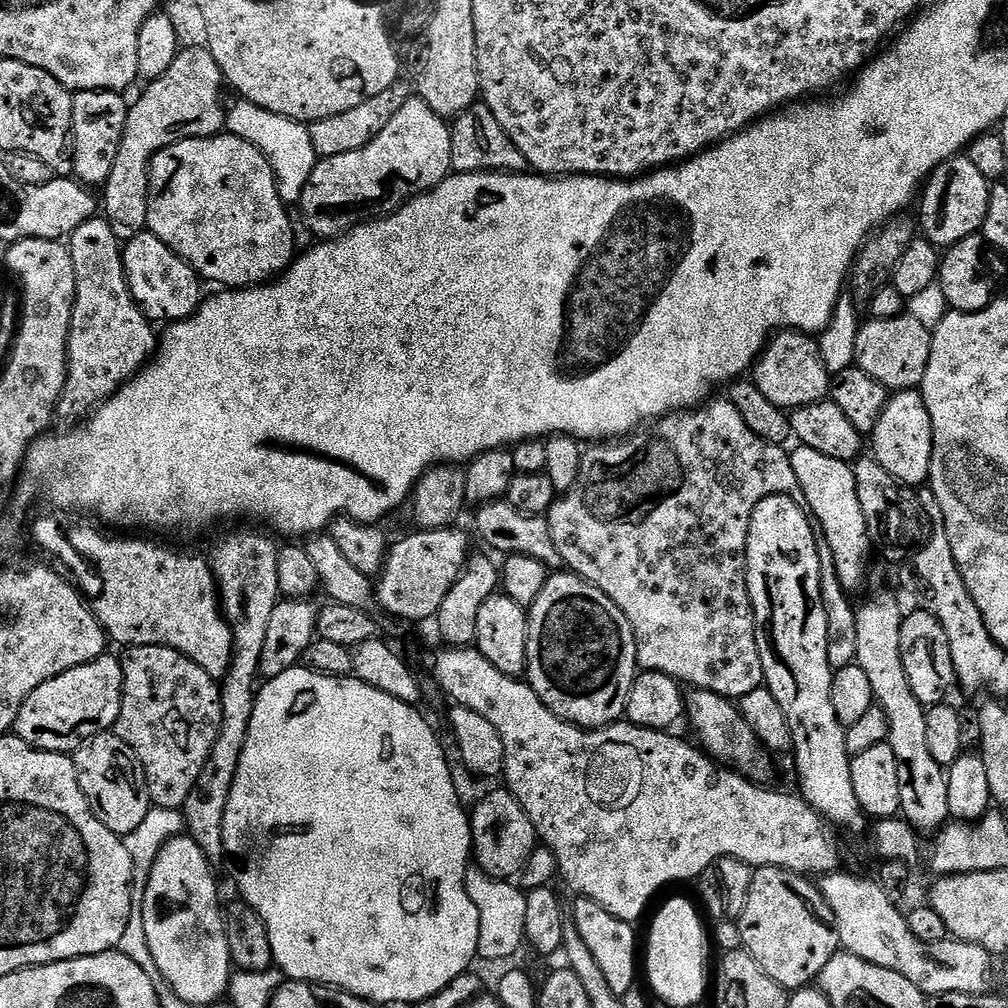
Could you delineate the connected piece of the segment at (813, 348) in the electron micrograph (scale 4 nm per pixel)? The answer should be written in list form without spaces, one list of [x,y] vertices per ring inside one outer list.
[[[791,330],[777,331],[750,369],[752,383],[762,390],[762,394],[766,394],[766,398],[770,398],[770,402],[774,402],[774,406],[785,410],[829,399],[832,377],[826,362],[822,362],[819,339],[806,332]]]

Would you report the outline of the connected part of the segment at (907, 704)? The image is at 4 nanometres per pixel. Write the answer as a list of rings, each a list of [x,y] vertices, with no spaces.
[[[880,588],[864,605],[856,608],[858,622],[858,654],[856,665],[866,674],[870,681],[870,690],[874,690],[874,698],[879,708],[886,714],[888,723],[888,739],[886,741],[894,750],[894,758],[898,758],[898,794],[900,795],[900,816],[908,821],[917,833],[935,834],[949,823],[950,794],[948,793],[948,777],[945,769],[940,767],[934,758],[930,758],[930,750],[926,743],[926,706],[914,698],[914,690],[910,690],[910,678],[906,678],[906,666],[902,666],[902,611],[896,596],[886,589]]]

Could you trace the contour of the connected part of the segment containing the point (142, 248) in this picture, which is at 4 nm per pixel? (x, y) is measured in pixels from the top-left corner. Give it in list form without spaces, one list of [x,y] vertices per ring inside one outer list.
[[[150,231],[130,238],[123,245],[124,274],[130,286],[130,294],[144,315],[153,322],[175,322],[185,320],[196,313],[202,303],[200,287],[202,281],[188,263],[166,246]]]

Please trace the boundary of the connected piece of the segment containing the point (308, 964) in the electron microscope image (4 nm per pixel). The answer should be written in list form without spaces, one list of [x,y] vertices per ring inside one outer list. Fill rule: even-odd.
[[[297,666],[297,667],[295,667],[295,668],[291,668],[291,669],[290,669],[290,670],[286,670],[286,671],[285,671],[285,672],[283,672],[283,673],[282,673],[282,674],[278,674],[278,678],[274,678],[274,679],[273,679],[273,680],[269,680],[269,681],[267,681],[267,683],[265,683],[265,684],[264,684],[264,685],[263,685],[263,687],[261,687],[261,688],[260,688],[260,689],[259,689],[259,691],[257,691],[257,694],[256,694],[256,705],[255,705],[255,706],[254,706],[254,714],[253,714],[253,715],[252,715],[252,717],[251,717],[251,718],[250,718],[250,730],[249,730],[249,731],[248,731],[248,737],[247,737],[247,738],[246,738],[246,746],[245,746],[245,747],[244,747],[244,749],[243,749],[243,750],[242,750],[242,758],[241,758],[241,759],[240,759],[240,761],[239,761],[239,762],[238,762],[238,774],[234,774],[234,786],[233,786],[233,787],[232,787],[232,789],[231,789],[231,790],[230,790],[230,798],[229,798],[229,799],[228,799],[228,801],[227,801],[227,802],[226,802],[226,818],[225,818],[225,819],[224,819],[224,825],[223,825],[223,826],[222,826],[222,842],[223,842],[223,843],[224,843],[224,854],[225,854],[225,857],[228,857],[228,858],[231,858],[231,856],[233,856],[233,858],[234,858],[234,859],[236,859],[236,888],[237,888],[237,890],[238,890],[238,891],[240,891],[240,892],[241,892],[241,894],[242,894],[242,895],[244,895],[244,896],[241,896],[241,897],[242,897],[242,900],[243,900],[243,903],[246,903],[246,904],[248,904],[248,905],[250,905],[250,906],[251,906],[251,907],[252,907],[252,909],[254,909],[254,911],[255,911],[255,912],[256,912],[256,913],[258,913],[258,914],[259,914],[259,915],[260,915],[260,917],[261,917],[261,918],[262,918],[262,922],[266,922],[266,930],[267,930],[267,931],[268,931],[268,933],[269,933],[269,934],[270,934],[270,946],[271,946],[271,947],[272,947],[272,958],[273,958],[273,961],[274,961],[274,964],[275,964],[275,967],[276,967],[276,968],[277,968],[277,969],[279,969],[279,971],[280,971],[280,972],[281,972],[281,973],[283,973],[283,975],[284,975],[284,976],[285,976],[285,977],[287,977],[287,979],[288,979],[288,980],[306,980],[306,981],[309,981],[309,982],[311,982],[311,983],[314,983],[314,984],[323,984],[323,985],[325,985],[325,986],[331,986],[331,987],[334,987],[334,988],[339,988],[339,989],[340,989],[340,991],[341,991],[341,992],[349,992],[349,993],[350,993],[350,994],[354,994],[354,995],[355,995],[355,996],[361,996],[361,998],[363,998],[363,999],[364,999],[364,1000],[373,1000],[373,1001],[374,1001],[374,1003],[375,1003],[375,1004],[377,1004],[377,1005],[378,1005],[378,1006],[384,1006],[384,1004],[408,1004],[408,1006],[415,1006],[415,1004],[417,1004],[417,1003],[418,1003],[418,1002],[422,1002],[422,1001],[423,1001],[423,1000],[425,1000],[425,999],[426,999],[426,998],[430,998],[430,997],[431,997],[431,996],[433,996],[433,995],[434,995],[434,994],[438,994],[438,990],[446,990],[446,986],[450,986],[450,985],[451,985],[451,984],[452,984],[452,983],[453,983],[453,982],[454,982],[454,978],[458,978],[458,974],[462,974],[462,973],[463,973],[463,972],[466,972],[466,971],[469,971],[469,969],[471,969],[471,968],[472,968],[472,967],[473,967],[473,964],[472,964],[472,959],[473,959],[473,960],[474,960],[474,961],[475,961],[475,960],[476,960],[476,959],[477,959],[477,956],[478,956],[478,938],[479,938],[479,937],[480,937],[480,919],[479,919],[479,918],[478,918],[478,906],[474,906],[474,902],[470,902],[470,894],[469,894],[469,893],[468,893],[468,891],[467,891],[467,890],[466,890],[466,882],[465,882],[465,881],[464,881],[464,879],[466,879],[466,878],[467,878],[467,876],[468,876],[468,873],[469,873],[469,871],[470,871],[470,861],[471,861],[471,860],[472,860],[472,859],[473,859],[473,855],[472,855],[472,821],[471,821],[471,819],[470,819],[470,816],[469,816],[469,813],[468,813],[468,812],[467,812],[467,811],[466,811],[466,808],[465,808],[465,812],[464,812],[464,808],[463,808],[463,806],[462,806],[462,805],[460,805],[460,796],[459,796],[459,794],[458,794],[458,793],[456,793],[456,784],[455,784],[455,782],[454,782],[454,781],[452,781],[452,768],[451,768],[451,766],[450,766],[450,765],[448,765],[448,756],[447,756],[447,754],[446,754],[446,753],[444,753],[444,748],[443,748],[443,746],[442,746],[442,745],[440,745],[440,740],[439,740],[439,738],[438,738],[438,737],[436,737],[436,732],[435,732],[435,730],[434,730],[434,729],[432,729],[432,728],[431,728],[431,726],[430,726],[430,725],[428,725],[428,724],[427,724],[427,722],[426,722],[426,721],[424,721],[424,716],[423,716],[423,714],[422,714],[422,713],[420,713],[420,712],[416,712],[416,711],[420,711],[420,710],[417,710],[417,709],[416,709],[416,708],[415,708],[415,707],[413,707],[413,705],[410,705],[410,704],[407,704],[407,703],[406,703],[406,702],[402,702],[402,701],[401,701],[401,700],[399,700],[399,699],[398,699],[398,698],[390,698],[390,694],[386,694],[386,693],[385,693],[385,692],[383,692],[383,691],[382,691],[382,690],[374,690],[374,686],[366,686],[366,685],[365,685],[365,684],[364,684],[364,683],[362,683],[362,682],[361,682],[361,681],[360,681],[360,680],[357,680],[357,679],[355,679],[355,678],[353,678],[353,677],[352,677],[352,676],[323,676],[323,675],[322,675],[322,674],[318,674],[318,673],[317,673],[317,672],[312,672],[312,671],[310,671],[310,669],[308,669],[308,668],[305,668],[305,667],[303,667],[303,666]]]

